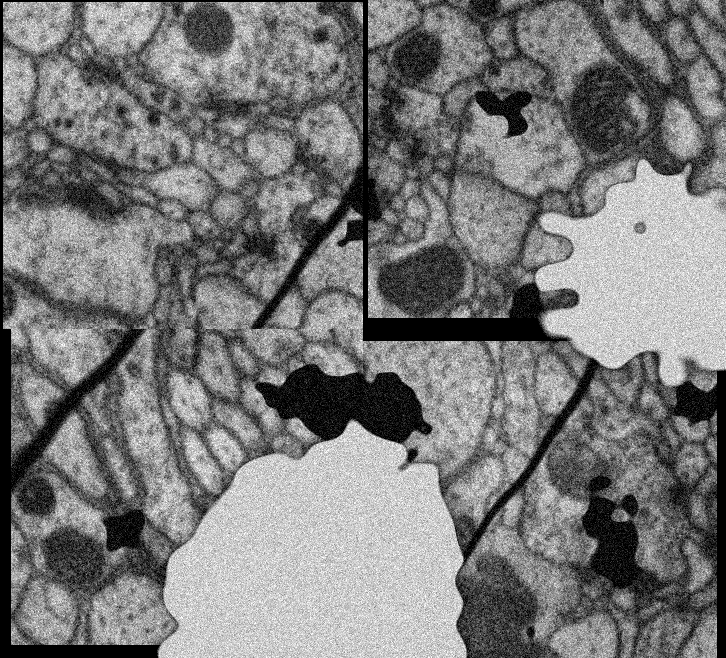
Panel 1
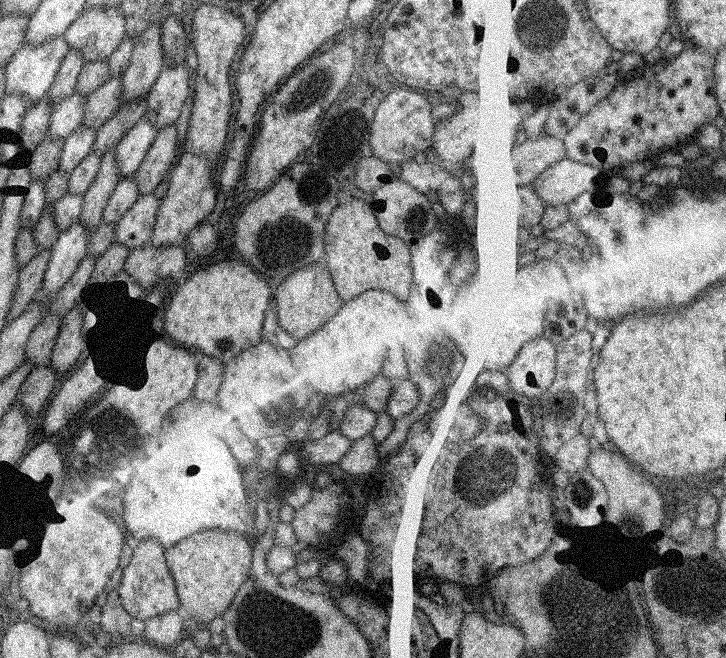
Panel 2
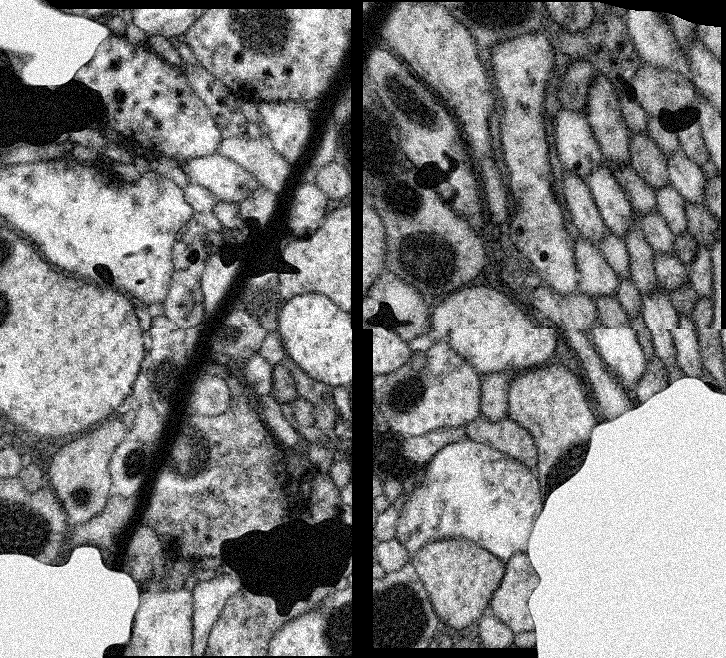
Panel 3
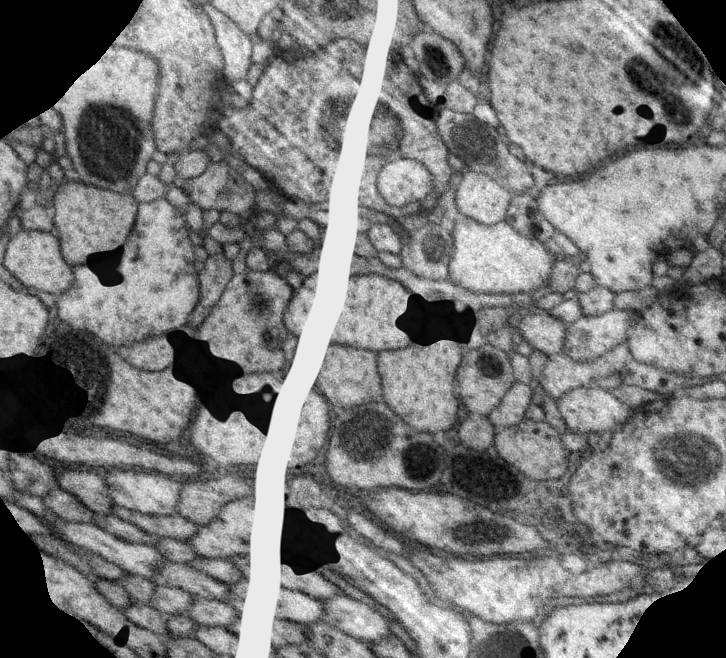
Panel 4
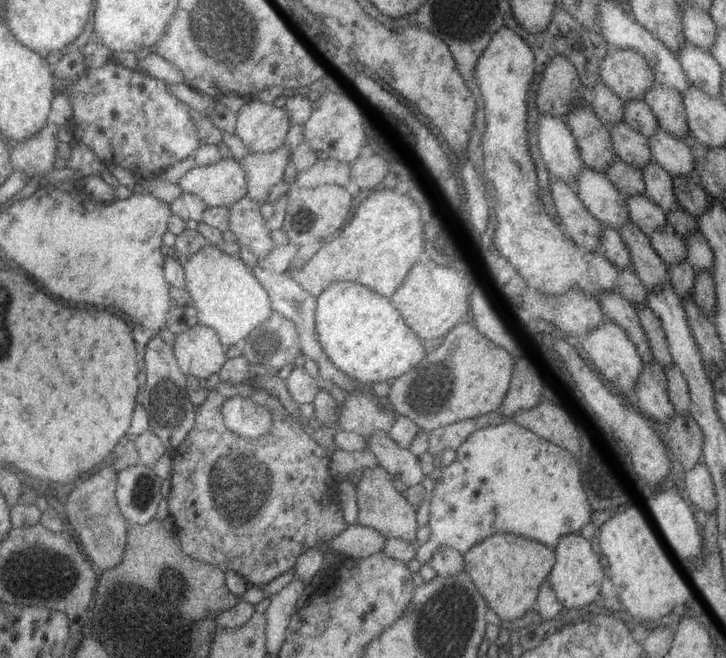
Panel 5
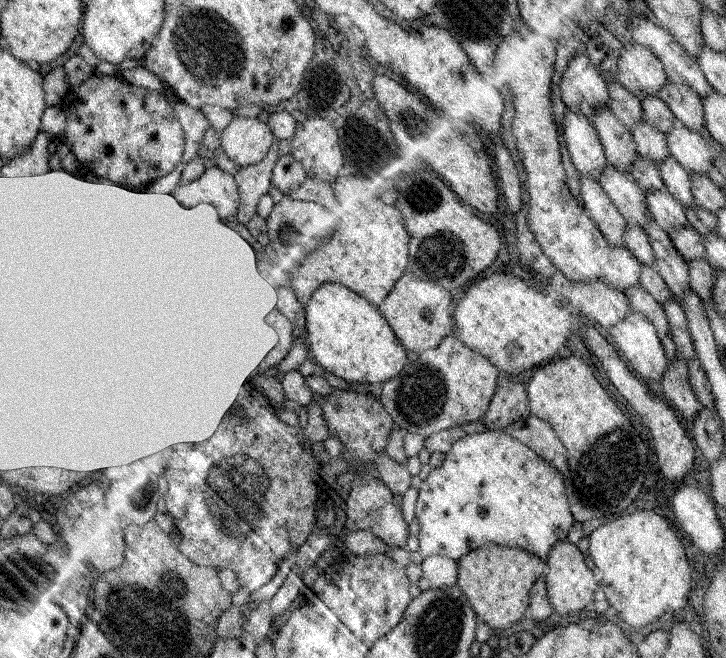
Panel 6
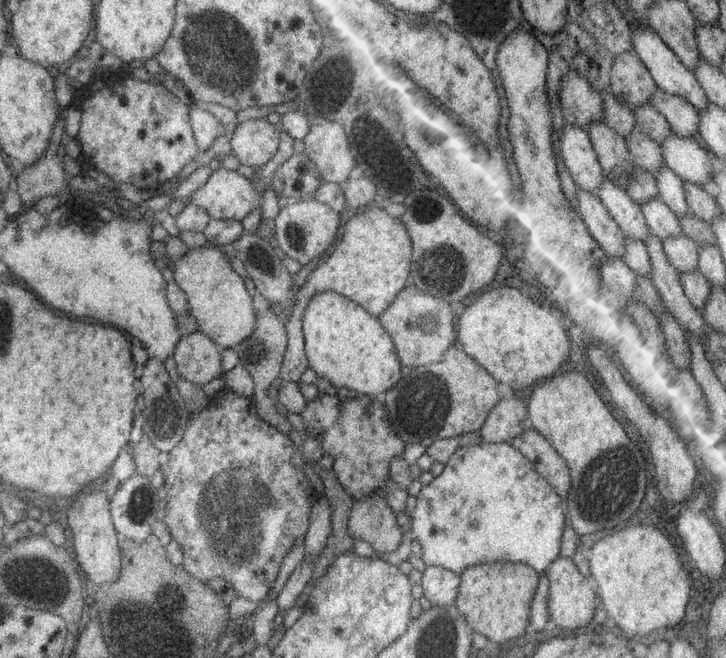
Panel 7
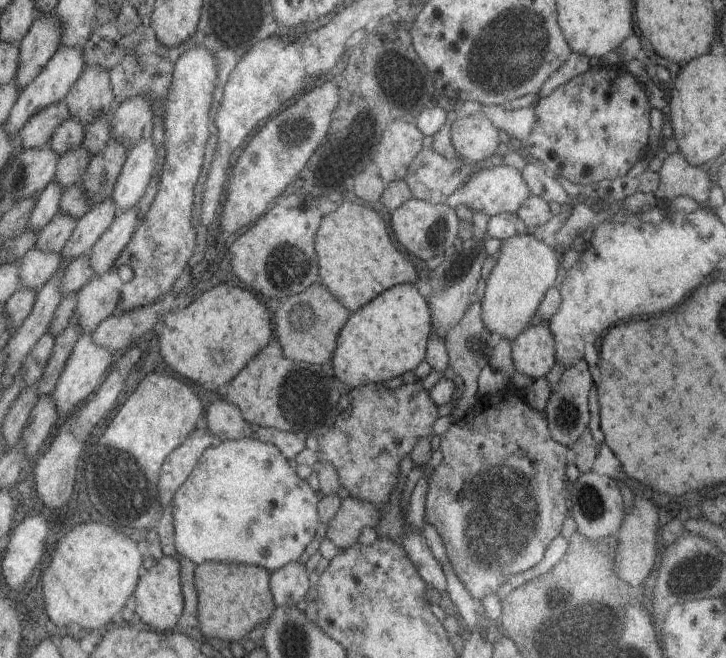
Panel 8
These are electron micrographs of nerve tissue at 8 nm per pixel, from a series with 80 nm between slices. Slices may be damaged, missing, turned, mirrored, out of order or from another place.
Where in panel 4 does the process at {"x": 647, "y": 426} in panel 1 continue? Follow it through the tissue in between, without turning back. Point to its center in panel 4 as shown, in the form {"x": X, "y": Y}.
{"x": 399, "y": 182}

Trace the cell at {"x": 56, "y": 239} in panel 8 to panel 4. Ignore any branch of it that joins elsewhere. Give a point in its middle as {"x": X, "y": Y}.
{"x": 218, "y": 614}

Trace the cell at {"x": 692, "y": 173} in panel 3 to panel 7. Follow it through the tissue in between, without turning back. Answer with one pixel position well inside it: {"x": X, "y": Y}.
{"x": 683, "y": 156}

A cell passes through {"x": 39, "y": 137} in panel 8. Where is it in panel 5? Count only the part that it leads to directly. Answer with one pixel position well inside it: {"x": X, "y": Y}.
{"x": 668, "y": 106}

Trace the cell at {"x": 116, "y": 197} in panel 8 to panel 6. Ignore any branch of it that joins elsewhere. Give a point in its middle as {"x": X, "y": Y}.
{"x": 585, "y": 149}

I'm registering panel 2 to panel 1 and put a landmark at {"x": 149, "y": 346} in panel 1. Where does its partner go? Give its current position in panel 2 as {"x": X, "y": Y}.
{"x": 205, "y": 35}

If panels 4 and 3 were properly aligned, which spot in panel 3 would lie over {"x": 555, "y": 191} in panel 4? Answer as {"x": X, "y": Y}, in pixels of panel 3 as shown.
{"x": 148, "y": 302}

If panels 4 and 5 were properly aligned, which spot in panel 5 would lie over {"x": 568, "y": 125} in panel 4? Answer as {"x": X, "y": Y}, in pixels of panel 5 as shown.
{"x": 86, "y": 356}

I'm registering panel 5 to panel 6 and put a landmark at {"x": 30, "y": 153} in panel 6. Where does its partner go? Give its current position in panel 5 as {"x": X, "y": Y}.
{"x": 42, "y": 141}

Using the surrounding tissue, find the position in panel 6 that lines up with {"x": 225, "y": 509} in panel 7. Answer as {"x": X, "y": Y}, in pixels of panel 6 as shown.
{"x": 225, "y": 498}

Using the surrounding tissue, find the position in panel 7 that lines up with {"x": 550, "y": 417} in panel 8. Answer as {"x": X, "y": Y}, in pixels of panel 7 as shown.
{"x": 180, "y": 422}

